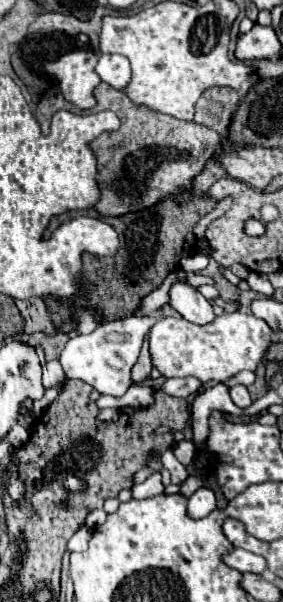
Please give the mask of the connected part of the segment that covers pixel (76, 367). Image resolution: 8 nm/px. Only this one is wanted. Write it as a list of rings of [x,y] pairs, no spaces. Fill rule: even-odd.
[[[128,316],[128,318],[116,320],[116,322],[100,324],[90,334],[74,336],[66,344],[66,348],[62,350],[62,356],[60,356],[60,364],[64,368],[66,378],[82,380],[100,394],[122,396],[132,386],[130,372],[138,360],[140,346],[144,342],[144,338],[148,334],[148,326],[152,326],[152,322],[156,322],[152,316],[144,316],[144,318]]]

